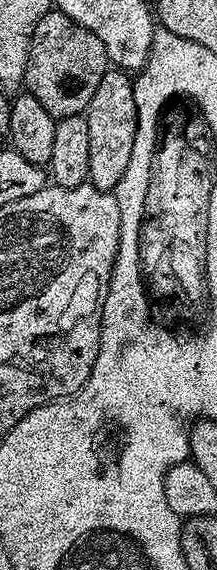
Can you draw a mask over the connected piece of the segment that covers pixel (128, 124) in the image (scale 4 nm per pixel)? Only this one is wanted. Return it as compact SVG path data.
M120 69L106 70L103 81L99 81L99 89L95 89L95 97L91 97L83 114L87 121L87 133L91 136L88 182L100 191L116 192L119 181L123 181L123 173L127 173L127 164L131 162L131 149L135 146L137 110L133 79Z

